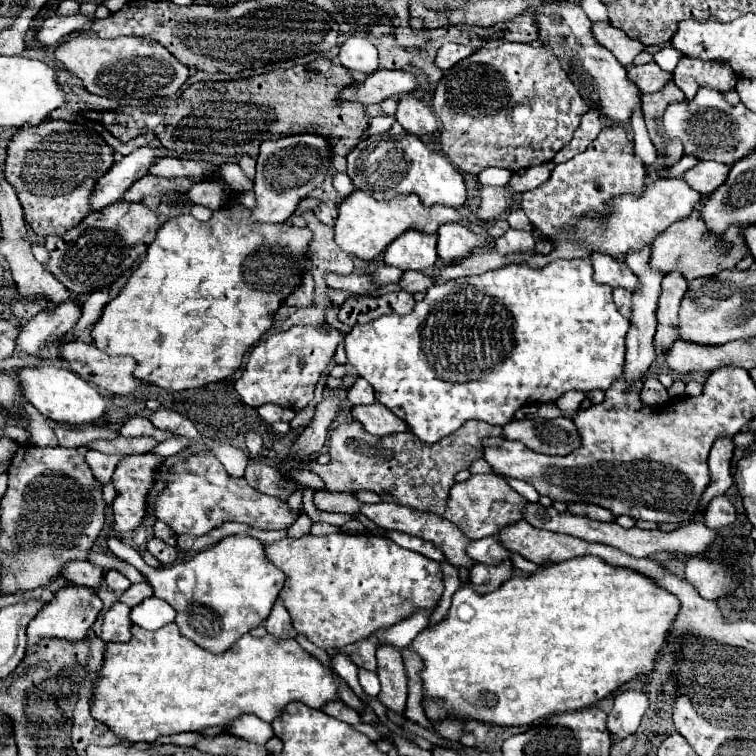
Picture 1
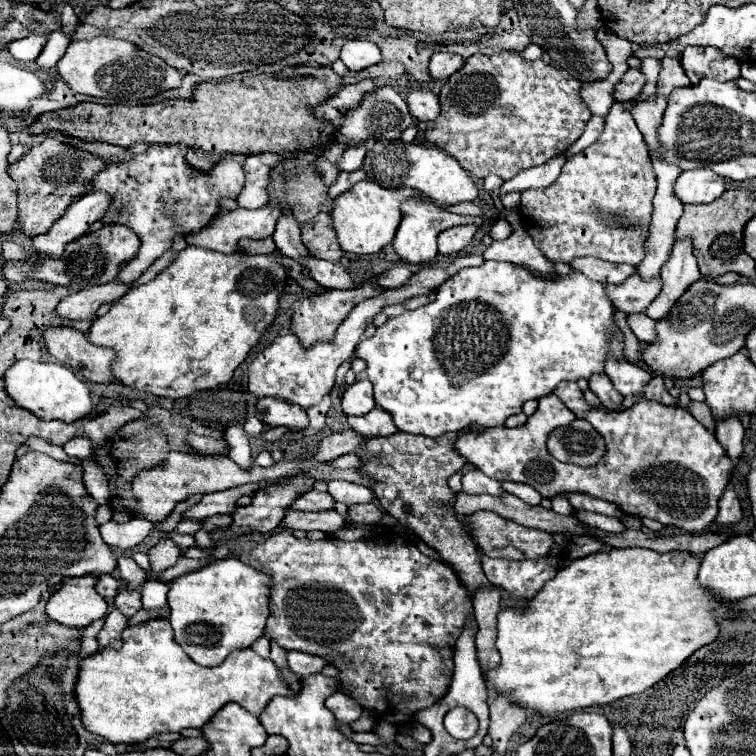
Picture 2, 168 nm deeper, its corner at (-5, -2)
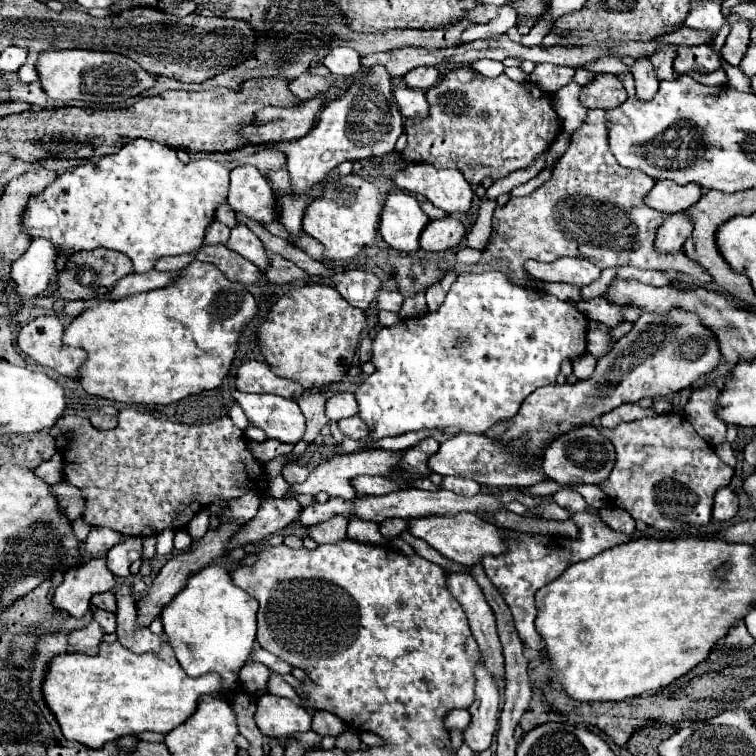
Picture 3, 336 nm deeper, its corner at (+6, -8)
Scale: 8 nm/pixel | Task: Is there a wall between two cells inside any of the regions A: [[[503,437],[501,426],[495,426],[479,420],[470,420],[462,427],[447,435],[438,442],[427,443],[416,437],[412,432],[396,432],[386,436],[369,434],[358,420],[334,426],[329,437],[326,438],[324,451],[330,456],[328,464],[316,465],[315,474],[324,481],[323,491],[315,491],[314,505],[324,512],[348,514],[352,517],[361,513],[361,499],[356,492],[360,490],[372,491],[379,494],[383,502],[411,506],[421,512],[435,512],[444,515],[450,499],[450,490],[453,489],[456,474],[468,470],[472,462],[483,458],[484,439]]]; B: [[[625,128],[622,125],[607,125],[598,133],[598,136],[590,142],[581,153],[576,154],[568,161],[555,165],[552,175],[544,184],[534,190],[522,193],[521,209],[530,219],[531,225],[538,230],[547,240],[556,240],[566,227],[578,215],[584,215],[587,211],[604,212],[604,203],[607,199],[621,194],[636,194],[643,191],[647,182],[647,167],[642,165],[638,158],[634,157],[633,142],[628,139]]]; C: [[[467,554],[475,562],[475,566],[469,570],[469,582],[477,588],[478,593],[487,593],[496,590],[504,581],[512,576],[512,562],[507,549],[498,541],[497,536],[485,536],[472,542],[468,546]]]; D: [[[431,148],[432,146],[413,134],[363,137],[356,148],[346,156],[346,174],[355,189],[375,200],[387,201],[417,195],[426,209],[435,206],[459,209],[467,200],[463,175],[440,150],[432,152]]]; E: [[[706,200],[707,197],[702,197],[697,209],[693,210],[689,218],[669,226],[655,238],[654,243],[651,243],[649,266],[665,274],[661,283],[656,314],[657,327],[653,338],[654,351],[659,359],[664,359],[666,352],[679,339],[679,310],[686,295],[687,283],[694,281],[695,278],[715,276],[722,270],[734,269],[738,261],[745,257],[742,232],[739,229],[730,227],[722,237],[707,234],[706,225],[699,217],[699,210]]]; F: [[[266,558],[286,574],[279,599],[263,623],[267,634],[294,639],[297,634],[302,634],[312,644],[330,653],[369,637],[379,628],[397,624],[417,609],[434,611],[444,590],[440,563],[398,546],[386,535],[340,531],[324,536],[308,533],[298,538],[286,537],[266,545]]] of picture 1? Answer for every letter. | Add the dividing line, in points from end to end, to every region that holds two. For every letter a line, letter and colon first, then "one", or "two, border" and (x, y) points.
A: two, border (322, 492), (350, 491), (355, 493)
B: one
C: two, border (509, 559), (504, 558), (494, 563), (475, 563)
D: one
E: two, border (665, 274), (676, 269), (687, 282)
F: two, border (279, 598), (288, 612), (290, 621), (297, 633)

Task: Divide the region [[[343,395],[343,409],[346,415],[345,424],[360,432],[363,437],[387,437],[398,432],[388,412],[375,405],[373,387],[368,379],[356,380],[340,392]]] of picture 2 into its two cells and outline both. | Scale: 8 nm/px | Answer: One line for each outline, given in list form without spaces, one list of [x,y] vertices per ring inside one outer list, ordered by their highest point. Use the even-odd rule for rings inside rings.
[[[368,379],[356,380],[340,392],[343,395],[343,409],[341,413],[346,416],[363,415],[376,408],[373,398],[373,387]]]
[[[373,408],[371,412],[363,415],[346,416],[345,424],[351,429],[360,432],[363,437],[387,437],[398,432],[392,420],[392,416],[388,412],[384,412],[382,408]]]

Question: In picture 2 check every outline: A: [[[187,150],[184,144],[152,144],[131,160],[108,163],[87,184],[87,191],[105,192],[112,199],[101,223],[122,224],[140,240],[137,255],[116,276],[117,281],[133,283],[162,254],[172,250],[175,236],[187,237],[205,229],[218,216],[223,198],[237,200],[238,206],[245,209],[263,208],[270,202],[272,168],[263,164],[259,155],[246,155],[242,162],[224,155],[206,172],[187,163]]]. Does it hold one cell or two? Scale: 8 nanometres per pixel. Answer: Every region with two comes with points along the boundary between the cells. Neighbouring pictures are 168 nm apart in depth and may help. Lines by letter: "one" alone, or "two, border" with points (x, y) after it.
A: two, border (242, 162), (244, 184), (236, 199)

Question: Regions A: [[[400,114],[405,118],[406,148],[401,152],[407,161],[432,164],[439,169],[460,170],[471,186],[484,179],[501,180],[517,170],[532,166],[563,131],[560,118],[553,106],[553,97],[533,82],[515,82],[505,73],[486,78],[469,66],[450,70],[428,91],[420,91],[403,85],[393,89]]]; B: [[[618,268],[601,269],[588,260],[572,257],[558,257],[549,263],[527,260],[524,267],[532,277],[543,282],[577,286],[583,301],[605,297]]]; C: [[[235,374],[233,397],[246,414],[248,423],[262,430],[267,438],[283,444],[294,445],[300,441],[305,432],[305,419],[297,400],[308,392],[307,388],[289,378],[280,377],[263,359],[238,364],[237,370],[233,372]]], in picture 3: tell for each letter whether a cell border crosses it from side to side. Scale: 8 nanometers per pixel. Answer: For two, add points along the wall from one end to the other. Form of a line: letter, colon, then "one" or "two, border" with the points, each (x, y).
A: two, border (425, 91), (424, 95), (428, 104), (427, 115), (421, 119), (405, 119)
B: two, border (602, 269), (596, 279), (579, 288)
C: two, border (235, 389), (237, 388), (242, 392), (273, 393), (296, 401)

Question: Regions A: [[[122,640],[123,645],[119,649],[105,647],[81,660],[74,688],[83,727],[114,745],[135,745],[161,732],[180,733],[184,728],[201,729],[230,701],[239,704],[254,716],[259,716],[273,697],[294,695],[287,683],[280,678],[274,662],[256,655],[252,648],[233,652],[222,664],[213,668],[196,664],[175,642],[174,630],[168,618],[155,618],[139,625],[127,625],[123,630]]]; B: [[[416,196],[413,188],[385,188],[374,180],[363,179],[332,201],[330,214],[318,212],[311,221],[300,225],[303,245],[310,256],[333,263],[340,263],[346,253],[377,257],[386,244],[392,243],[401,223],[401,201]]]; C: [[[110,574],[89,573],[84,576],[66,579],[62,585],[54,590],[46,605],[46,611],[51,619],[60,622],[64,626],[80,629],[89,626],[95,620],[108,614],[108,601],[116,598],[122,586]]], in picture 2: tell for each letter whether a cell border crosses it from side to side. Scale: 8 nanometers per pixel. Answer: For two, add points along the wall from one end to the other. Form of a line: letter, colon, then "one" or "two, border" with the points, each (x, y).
A: one
B: two, border (330, 214), (329, 219), (336, 235), (337, 243), (345, 253)
C: two, border (99, 575), (95, 589), (108, 600)

